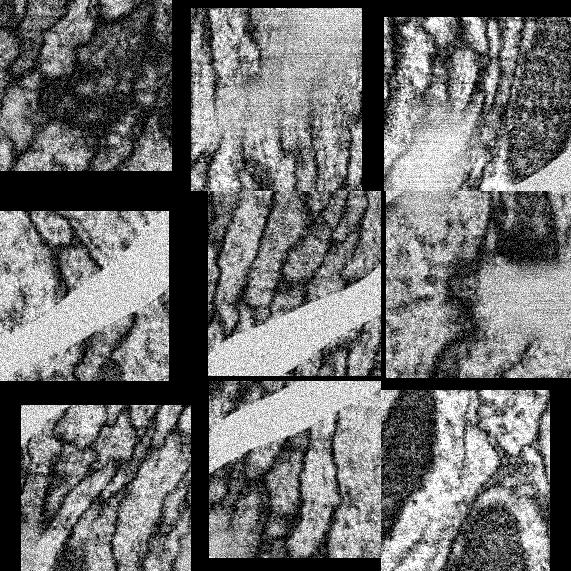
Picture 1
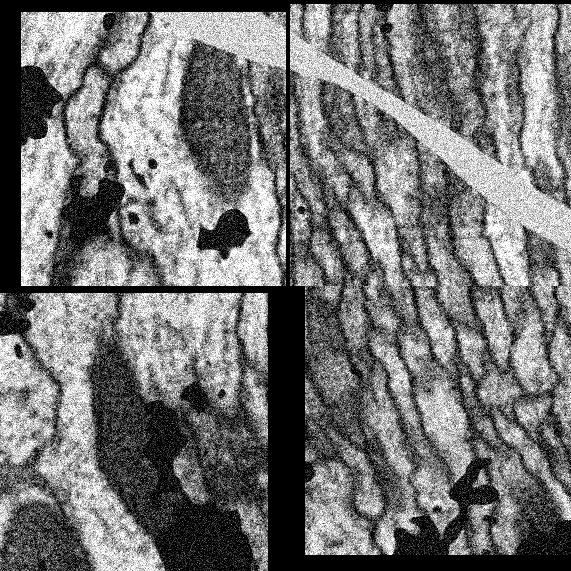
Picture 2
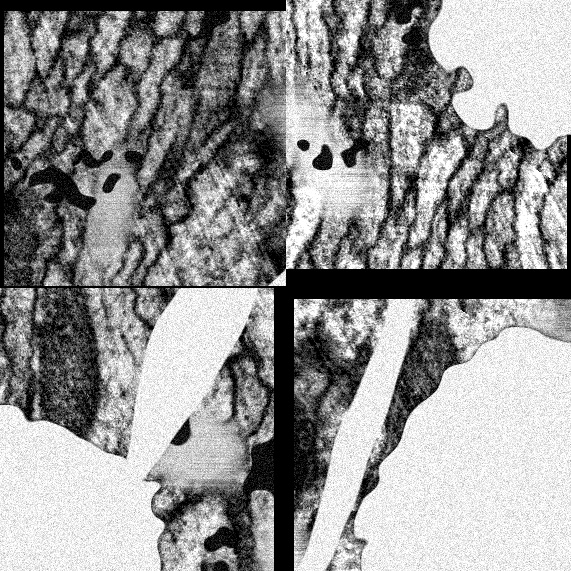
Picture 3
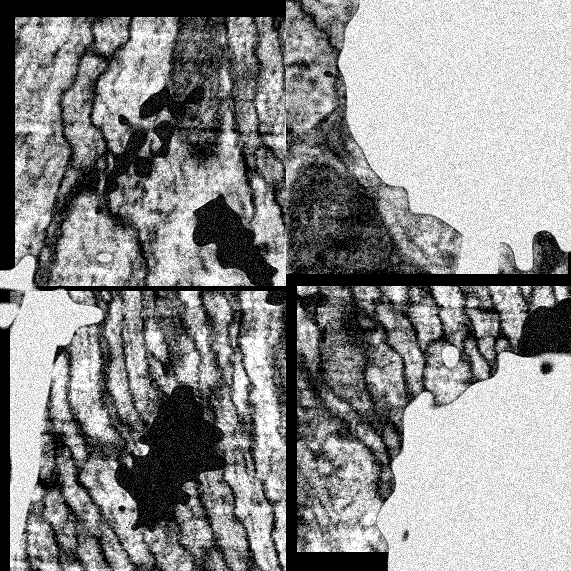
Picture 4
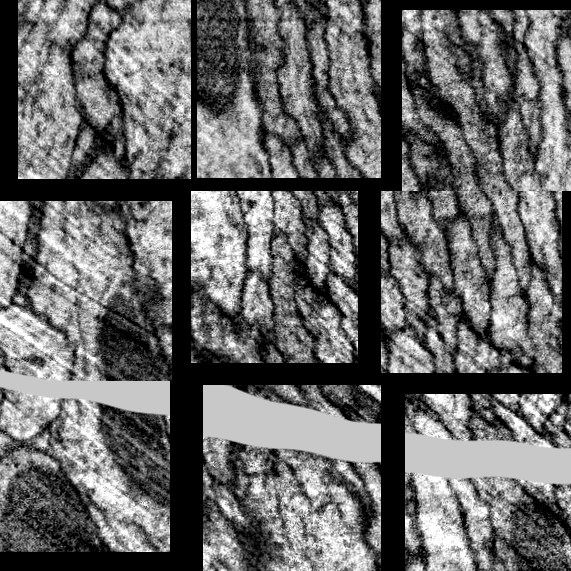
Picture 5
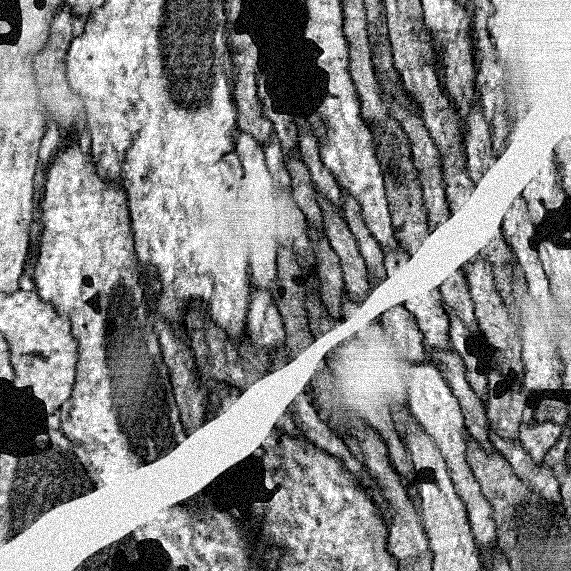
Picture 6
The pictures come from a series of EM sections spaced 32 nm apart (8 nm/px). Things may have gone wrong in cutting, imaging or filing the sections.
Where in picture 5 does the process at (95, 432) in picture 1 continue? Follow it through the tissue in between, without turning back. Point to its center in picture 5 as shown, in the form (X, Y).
(509, 330)

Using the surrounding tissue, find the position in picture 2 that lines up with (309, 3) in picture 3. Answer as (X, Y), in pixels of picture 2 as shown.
(539, 13)

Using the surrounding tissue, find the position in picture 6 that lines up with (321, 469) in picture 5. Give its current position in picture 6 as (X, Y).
(332, 467)

